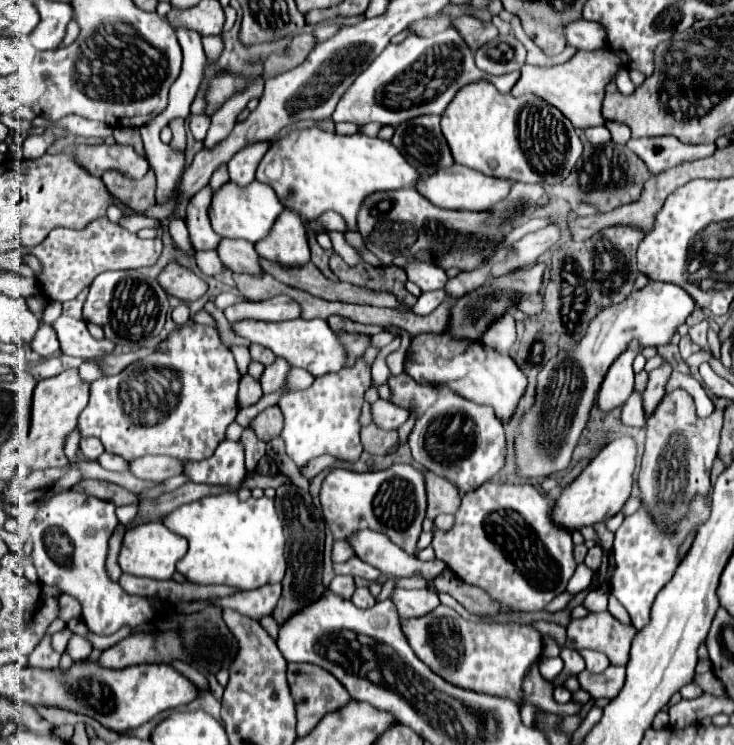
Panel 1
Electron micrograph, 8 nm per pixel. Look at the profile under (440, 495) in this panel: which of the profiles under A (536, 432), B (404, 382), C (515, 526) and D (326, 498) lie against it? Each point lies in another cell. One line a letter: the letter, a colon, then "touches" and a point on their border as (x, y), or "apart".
A: apart
B: touches (446, 479)
C: touches (459, 506)
D: touches (426, 494)

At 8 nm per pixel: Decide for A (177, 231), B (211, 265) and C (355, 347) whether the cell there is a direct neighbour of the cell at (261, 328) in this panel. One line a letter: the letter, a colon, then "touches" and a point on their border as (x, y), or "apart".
A: apart
B: apart
C: touches (344, 349)

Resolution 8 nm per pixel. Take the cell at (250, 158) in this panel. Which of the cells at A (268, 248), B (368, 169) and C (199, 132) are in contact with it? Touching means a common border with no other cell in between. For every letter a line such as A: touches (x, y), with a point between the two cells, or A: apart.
A: apart
B: touches (261, 159)
C: apart

